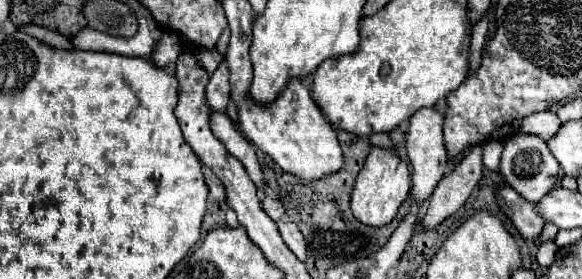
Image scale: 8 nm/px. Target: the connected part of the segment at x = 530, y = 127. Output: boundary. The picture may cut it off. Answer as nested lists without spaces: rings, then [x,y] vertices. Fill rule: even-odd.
[[[539,111],[539,113],[533,113],[529,117],[525,117],[525,123],[521,127],[523,133],[533,133],[533,135],[539,135],[543,137],[545,141],[549,137],[553,137],[561,127],[561,121],[555,113],[551,111]]]

